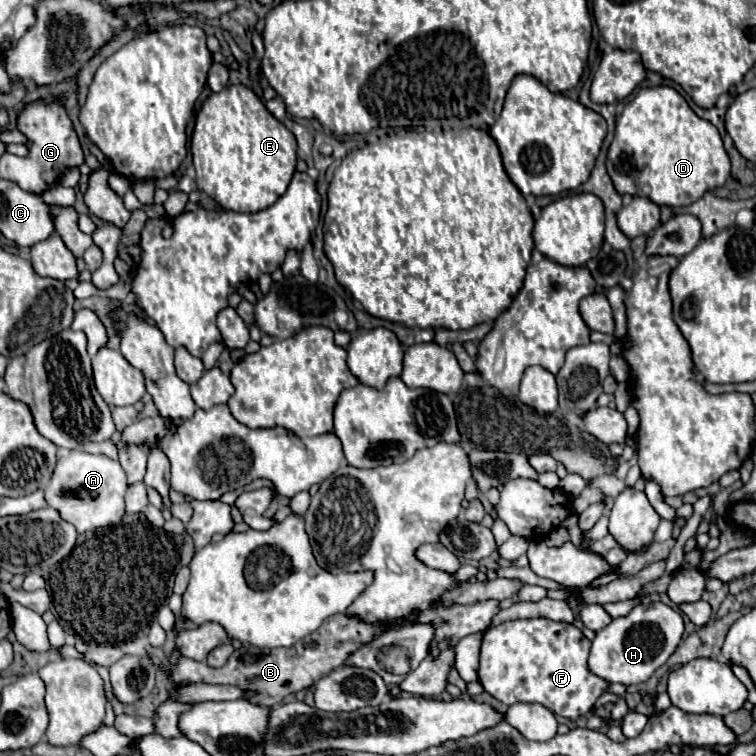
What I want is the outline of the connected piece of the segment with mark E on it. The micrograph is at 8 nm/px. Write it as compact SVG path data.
M237 84L203 102L191 136L191 156L201 192L227 210L259 212L285 194L295 172L297 142L255 92Z

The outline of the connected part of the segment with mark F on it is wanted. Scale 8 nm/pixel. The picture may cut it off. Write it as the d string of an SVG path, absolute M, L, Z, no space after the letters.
M547 618L505 622L489 628L483 636L479 682L485 692L507 706L537 702L559 716L575 720L589 714L595 700L607 690L607 682L587 670L589 646L591 642L583 632L567 622Z

